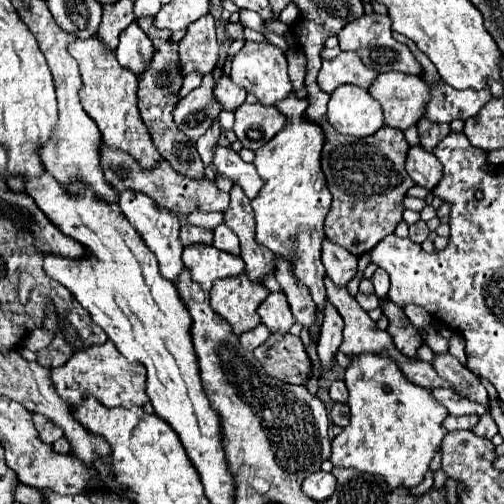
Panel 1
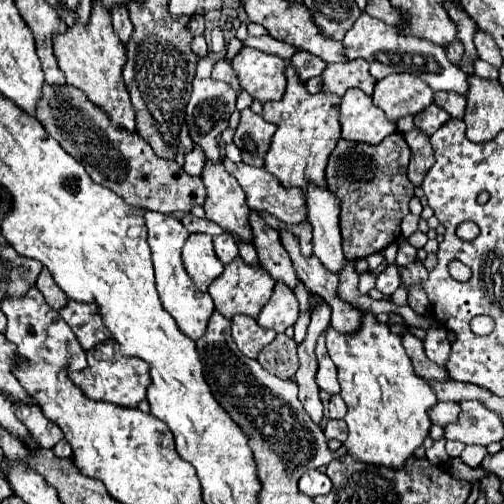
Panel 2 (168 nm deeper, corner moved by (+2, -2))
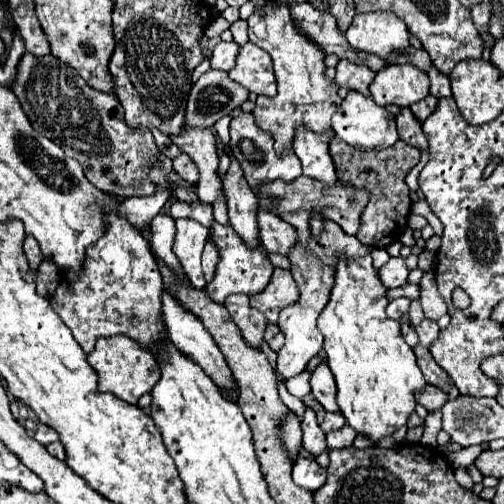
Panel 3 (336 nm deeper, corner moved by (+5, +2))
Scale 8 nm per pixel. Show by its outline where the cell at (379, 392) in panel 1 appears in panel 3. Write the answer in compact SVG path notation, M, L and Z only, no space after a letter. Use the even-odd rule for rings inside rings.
M364 255L360 259L340 259L336 265L336 283L330 301L318 317L318 329L324 335L326 361L338 387L338 407L346 417L346 423L372 445L378 445L380 439L390 437L396 429L408 423L410 415L416 411L416 391L428 385L416 365L412 347L408 347L400 335L400 323L386 317L386 305L386 287L380 283L378 273L372 267L372 257Z

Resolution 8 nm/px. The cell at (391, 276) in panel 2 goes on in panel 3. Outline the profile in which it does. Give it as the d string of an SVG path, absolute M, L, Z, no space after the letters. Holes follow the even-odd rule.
M390 257L390 261L378 271L378 277L382 285L386 287L402 287L408 277L408 269L404 265L402 257Z

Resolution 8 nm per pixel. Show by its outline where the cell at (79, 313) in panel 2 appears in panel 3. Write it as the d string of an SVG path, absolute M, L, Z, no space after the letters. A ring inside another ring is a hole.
M108 215L106 233L86 251L82 273L60 271L60 285L50 297L50 305L72 331L84 353L94 349L98 337L124 333L140 345L150 347L164 335L162 319L162 275L148 241L124 219Z

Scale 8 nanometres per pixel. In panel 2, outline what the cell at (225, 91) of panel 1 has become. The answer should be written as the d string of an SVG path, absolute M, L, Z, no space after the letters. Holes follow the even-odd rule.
M225 59L217 61L217 65L213 67L213 75L211 75L211 77L213 77L215 81L225 81L225 83L229 83L229 85L233 85L233 87L237 87L237 89L239 89L237 75L235 75L235 71L233 71L231 63L229 63L229 61L225 61Z

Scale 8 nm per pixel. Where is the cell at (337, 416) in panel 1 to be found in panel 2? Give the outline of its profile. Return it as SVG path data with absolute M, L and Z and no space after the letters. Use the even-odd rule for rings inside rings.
M329 419L329 423L325 425L325 437L327 441L331 439L337 439L337 441L345 441L347 439L347 427L345 427L345 421L343 419Z

